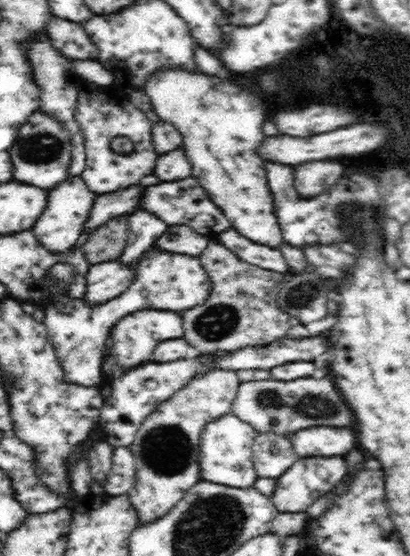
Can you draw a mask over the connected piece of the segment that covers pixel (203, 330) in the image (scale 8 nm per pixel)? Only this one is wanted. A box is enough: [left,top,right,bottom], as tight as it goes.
[182,239,299,353]

